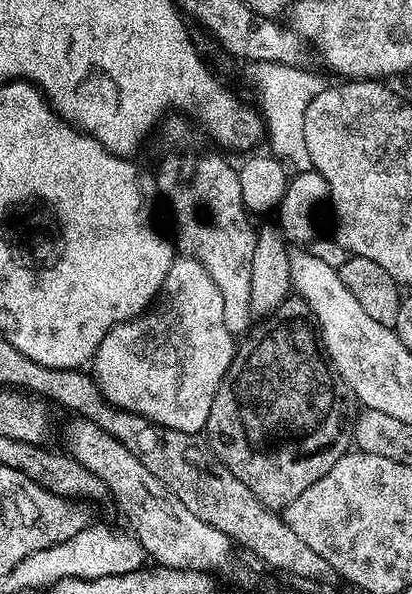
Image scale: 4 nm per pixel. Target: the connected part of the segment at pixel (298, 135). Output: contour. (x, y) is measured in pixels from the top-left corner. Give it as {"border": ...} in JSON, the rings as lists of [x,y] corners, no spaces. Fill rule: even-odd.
{"border":[[[250,61],[244,66],[244,69],[246,79],[253,84],[254,91],[261,99],[259,112],[267,126],[267,145],[269,141],[270,147],[273,148],[270,149],[272,156],[278,159],[286,159],[285,157],[307,158],[307,143],[303,143],[303,115],[307,115],[307,107],[310,105],[311,99],[315,99],[315,95],[319,95],[319,91],[325,89],[326,82],[320,81],[315,74],[308,70],[309,68],[298,65]]]}

